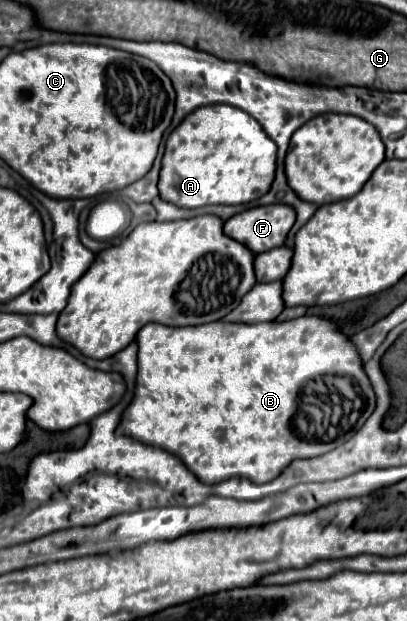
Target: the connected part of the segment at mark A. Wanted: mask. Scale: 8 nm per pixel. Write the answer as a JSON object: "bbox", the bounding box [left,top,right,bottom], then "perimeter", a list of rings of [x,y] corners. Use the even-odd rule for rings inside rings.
{"bbox":[160,105,276,207],"perimeter":[[[206,105],[192,111],[168,137],[160,171],[160,197],[178,207],[204,207],[204,205],[238,205],[260,199],[268,193],[276,171],[276,145],[268,139],[266,131],[248,113],[232,105]]]}

